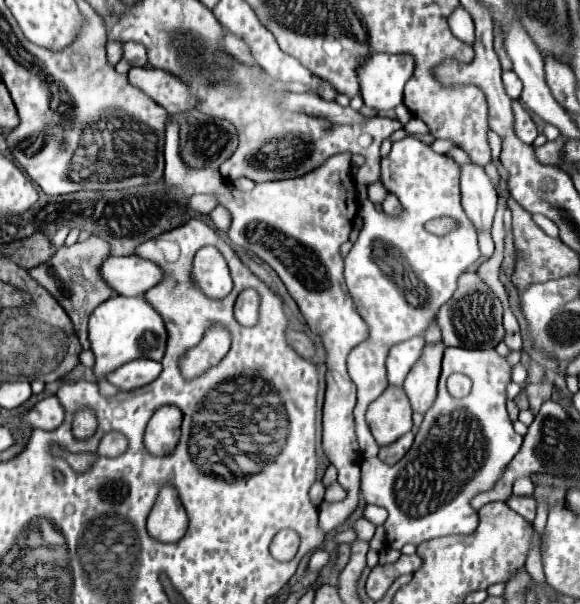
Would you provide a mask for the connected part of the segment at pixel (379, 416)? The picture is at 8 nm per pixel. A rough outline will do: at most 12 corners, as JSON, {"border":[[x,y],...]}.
{"border":[[388,386],[368,408],[380,446],[412,430],[404,390]]}

